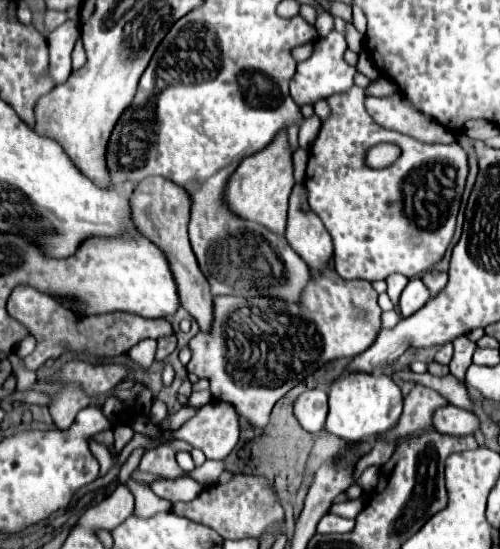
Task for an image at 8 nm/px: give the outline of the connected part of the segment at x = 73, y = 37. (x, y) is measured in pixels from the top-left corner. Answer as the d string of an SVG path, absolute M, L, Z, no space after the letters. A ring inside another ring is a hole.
M67 20L47 36L49 76L55 84L63 84L71 74L71 50L79 38L79 22Z

